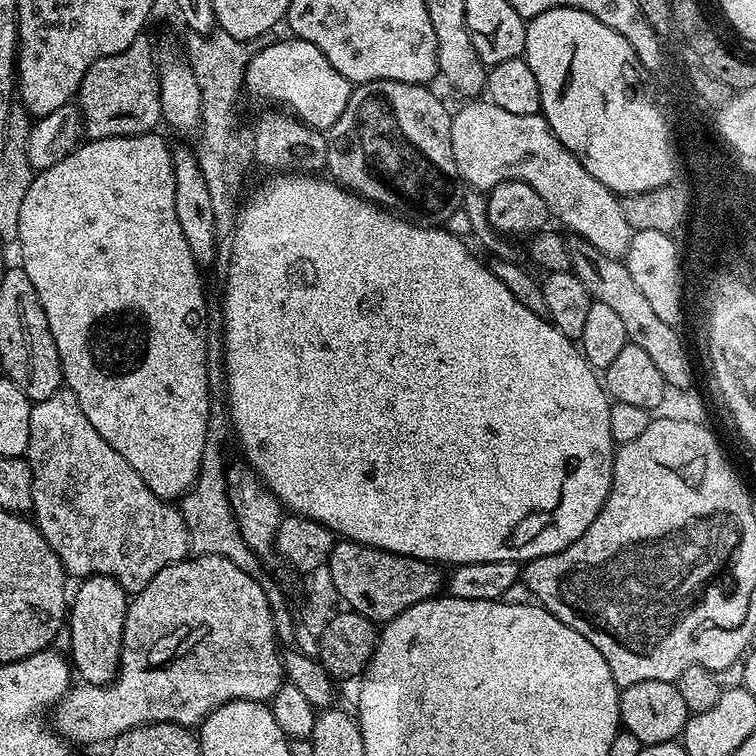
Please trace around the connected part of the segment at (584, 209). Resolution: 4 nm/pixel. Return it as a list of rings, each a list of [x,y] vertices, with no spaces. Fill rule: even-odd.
[[[472,98],[460,109],[452,112],[450,142],[454,146],[454,162],[460,171],[460,179],[472,188],[491,190],[504,181],[522,181],[538,191],[547,204],[549,215],[566,226],[575,237],[584,239],[599,252],[607,256],[623,257],[632,240],[633,230],[622,212],[621,199],[599,182],[568,150],[550,130],[543,113],[520,115],[509,113],[502,106],[494,106],[487,98]]]

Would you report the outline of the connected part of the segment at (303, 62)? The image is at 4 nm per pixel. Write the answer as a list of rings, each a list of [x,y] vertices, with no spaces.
[[[277,39],[275,44],[254,54],[245,70],[243,91],[256,100],[274,100],[302,124],[321,130],[332,128],[334,122],[342,118],[346,102],[350,102],[352,81],[330,66],[326,54],[322,54],[318,46],[305,40],[287,39]]]

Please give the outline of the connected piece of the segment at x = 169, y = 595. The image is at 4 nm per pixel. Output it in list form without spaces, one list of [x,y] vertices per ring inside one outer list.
[[[193,555],[191,558],[178,561],[177,564],[166,566],[166,570],[158,570],[158,574],[154,574],[154,578],[150,578],[148,585],[131,597],[128,613],[126,614],[126,626],[122,634],[120,667],[116,677],[108,684],[80,682],[69,687],[67,694],[56,703],[54,731],[73,745],[103,744],[104,746],[116,739],[116,736],[134,730],[135,727],[146,726],[150,723],[176,723],[185,726],[196,726],[203,722],[215,708],[231,700],[271,701],[272,696],[280,689],[280,685],[285,683],[285,680],[282,648],[276,638],[274,618],[270,610],[270,603],[267,602],[265,585],[259,579],[251,577],[250,574],[240,570],[238,566],[234,566],[234,563],[230,562],[228,558]]]

